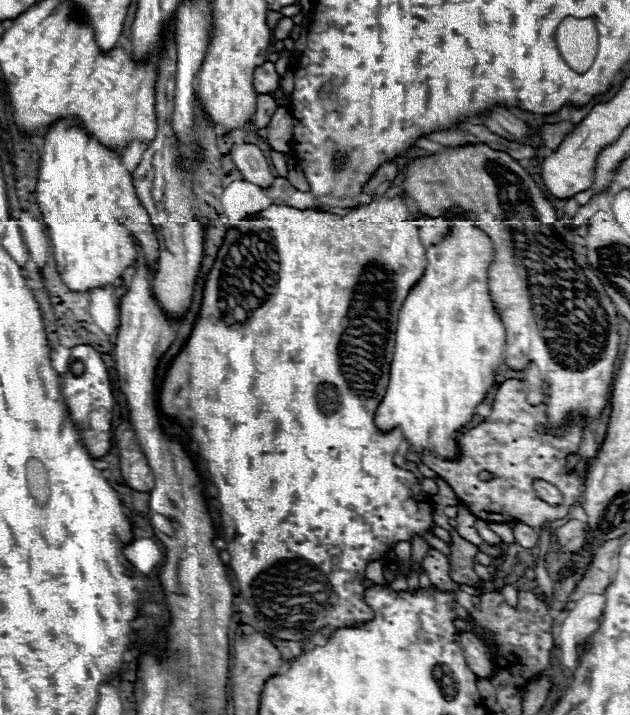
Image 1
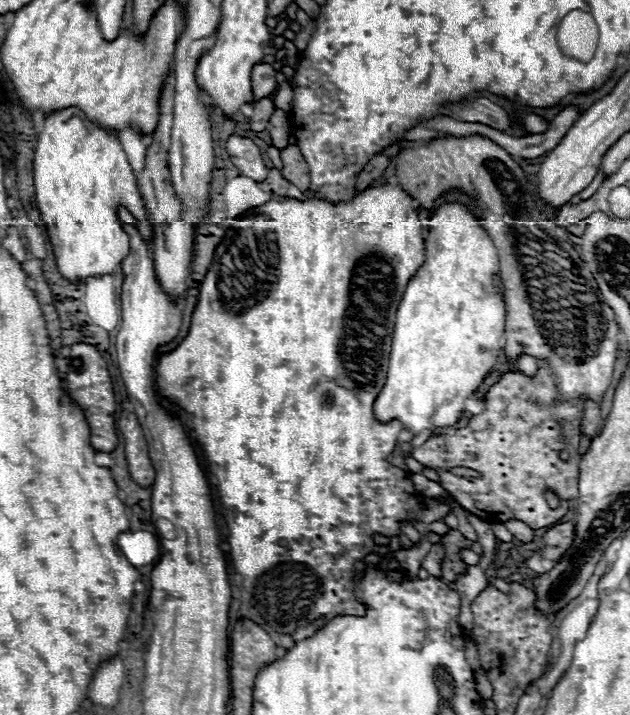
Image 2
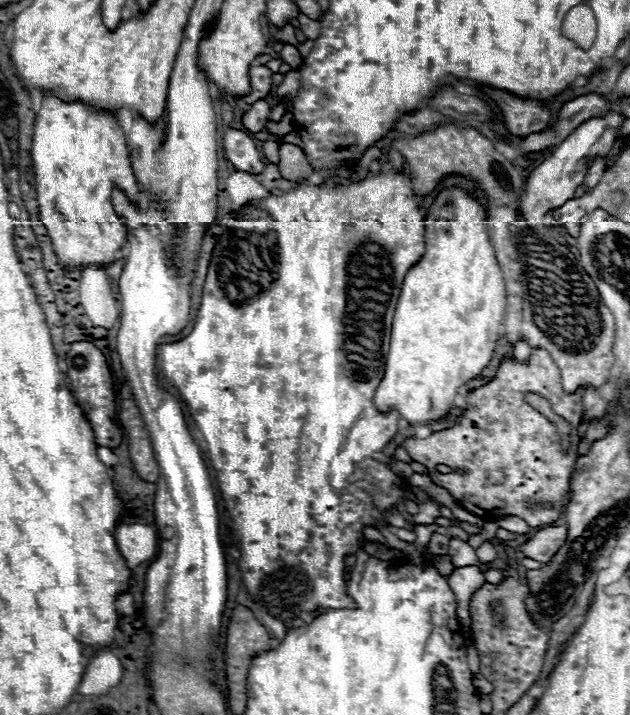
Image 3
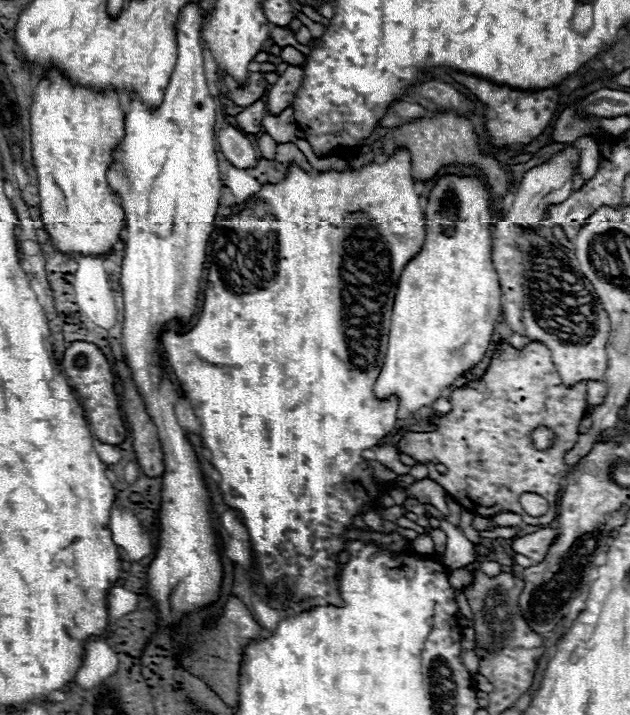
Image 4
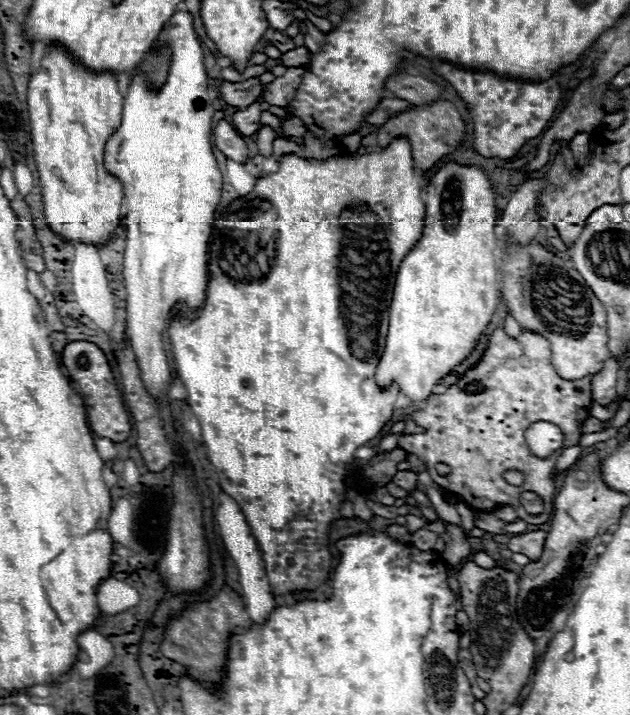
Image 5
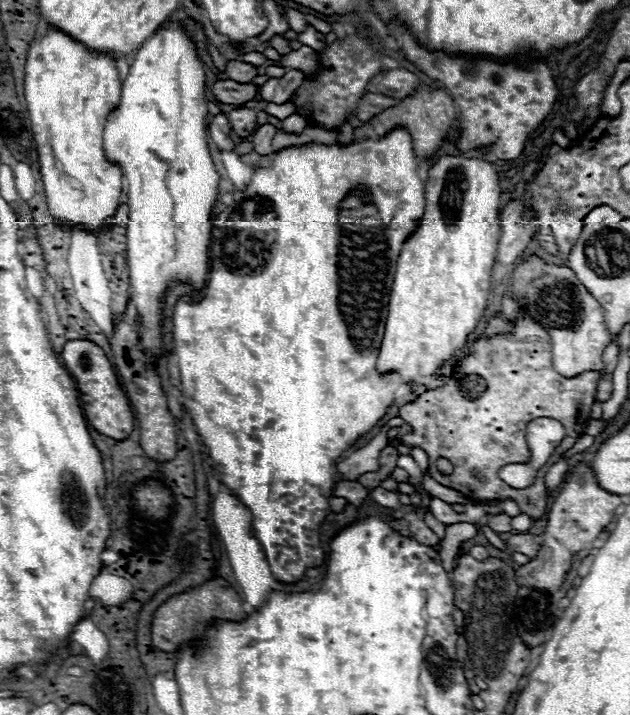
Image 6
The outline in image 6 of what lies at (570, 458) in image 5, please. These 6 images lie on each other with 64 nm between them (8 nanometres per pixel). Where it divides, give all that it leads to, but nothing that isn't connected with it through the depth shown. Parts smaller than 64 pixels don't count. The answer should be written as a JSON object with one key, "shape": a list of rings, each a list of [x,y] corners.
{"shape":[[[560,458],[556,464],[552,464],[552,466],[548,468],[548,474],[546,474],[546,486],[548,486],[548,490],[556,490],[556,488],[564,482],[564,476],[566,476],[566,472],[568,472],[566,462],[568,462],[568,460]]]}

